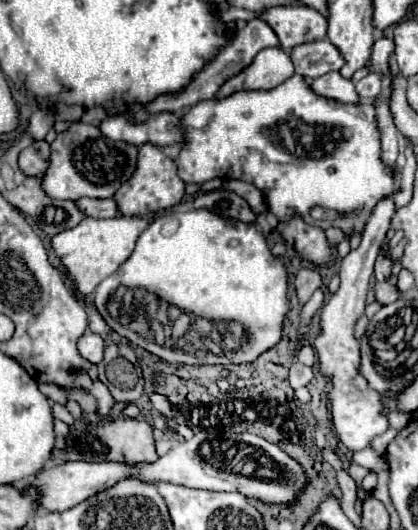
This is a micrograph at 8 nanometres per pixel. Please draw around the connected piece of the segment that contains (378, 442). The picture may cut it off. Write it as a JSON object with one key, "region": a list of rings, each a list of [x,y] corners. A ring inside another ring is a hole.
{"region":[[[389,428],[387,432],[383,432],[381,436],[375,436],[373,440],[371,440],[371,448],[377,452],[377,454],[385,454],[385,448],[387,448],[387,444],[395,438],[395,434],[397,434],[397,430],[395,428]]]}

